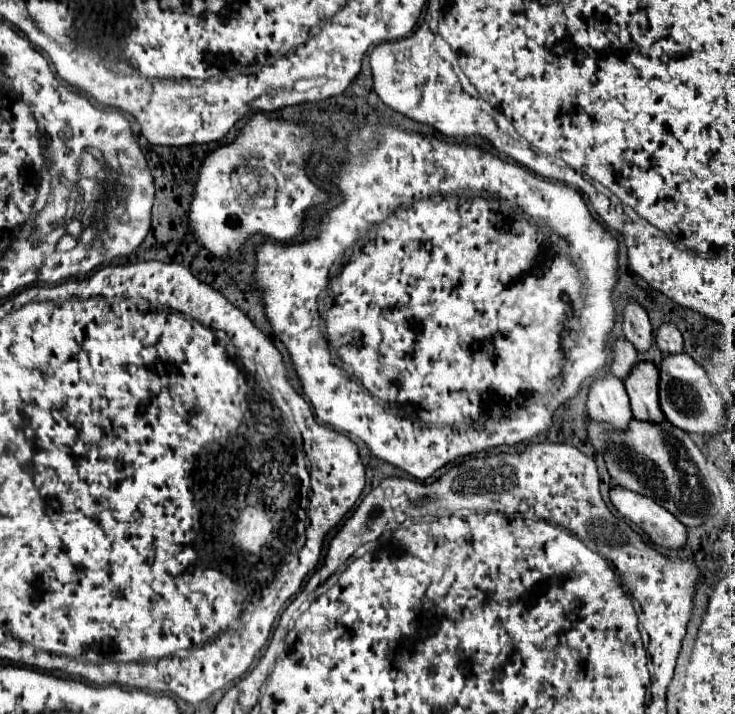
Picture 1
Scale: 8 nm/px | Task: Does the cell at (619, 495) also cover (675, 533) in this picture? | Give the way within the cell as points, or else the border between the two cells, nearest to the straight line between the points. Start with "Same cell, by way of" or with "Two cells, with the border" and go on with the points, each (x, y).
Same cell, by way of (646, 513)

